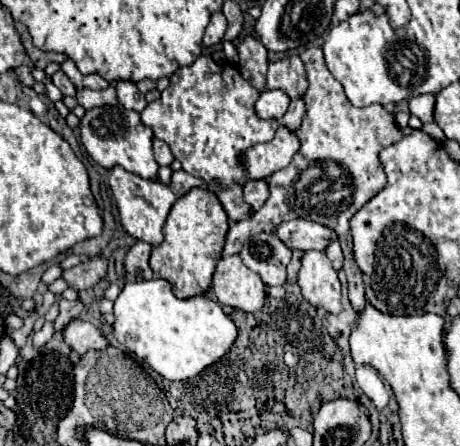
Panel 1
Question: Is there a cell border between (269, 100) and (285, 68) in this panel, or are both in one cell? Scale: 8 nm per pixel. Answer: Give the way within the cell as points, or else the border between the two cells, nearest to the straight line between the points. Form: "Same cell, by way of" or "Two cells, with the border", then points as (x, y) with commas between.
Two cells, with the border (265, 90), (284, 91), (284, 93), (286, 93), (286, 95), (288, 95), (288, 97), (291, 100)

